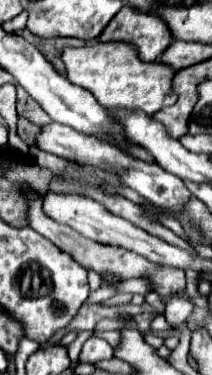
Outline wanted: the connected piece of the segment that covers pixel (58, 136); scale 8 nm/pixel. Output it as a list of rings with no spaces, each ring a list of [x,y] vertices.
[[[49,123],[49,125],[41,127],[41,133],[37,137],[37,145],[43,151],[55,153],[55,155],[65,157],[69,161],[77,161],[79,165],[91,165],[91,167],[101,167],[101,171],[111,171],[111,175],[119,177],[119,181],[123,185],[135,189],[139,195],[143,195],[145,199],[149,199],[157,207],[179,211],[183,207],[183,203],[191,197],[183,179],[179,179],[177,175],[171,175],[169,171],[163,171],[163,167],[159,167],[157,163],[143,163],[141,159],[131,159],[131,155],[123,153],[121,149],[107,145],[107,143],[103,143],[103,141],[91,137],[91,135],[79,133],[79,131],[75,131],[67,125]]]

